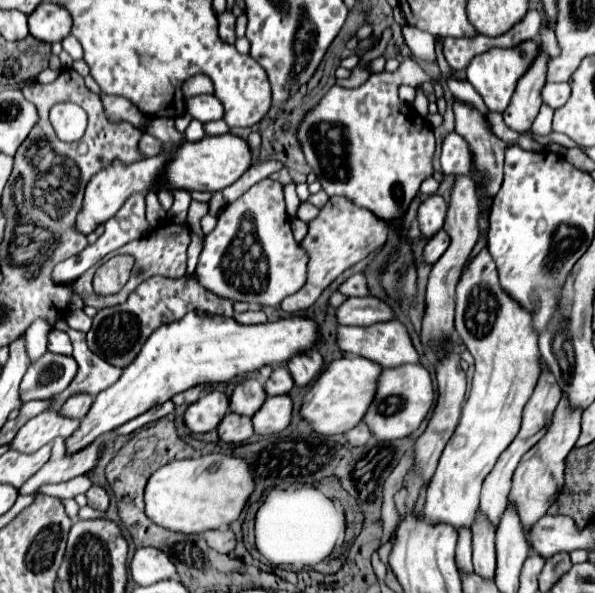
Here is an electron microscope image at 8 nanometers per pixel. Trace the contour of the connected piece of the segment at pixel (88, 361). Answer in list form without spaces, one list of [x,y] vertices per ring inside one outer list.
[[[60,318],[54,324],[54,328],[62,330],[62,332],[66,332],[70,336],[72,346],[74,346],[74,354],[72,356],[78,362],[78,374],[74,376],[74,380],[70,382],[70,386],[62,394],[58,394],[56,398],[52,398],[52,410],[60,410],[60,406],[72,394],[86,392],[86,394],[96,396],[98,392],[102,392],[104,388],[112,386],[120,378],[122,368],[116,368],[116,366],[108,364],[106,360],[102,360],[100,356],[96,356],[94,352],[88,350],[88,346],[86,346],[86,334],[84,332],[78,332],[78,330],[70,328],[64,318]]]

